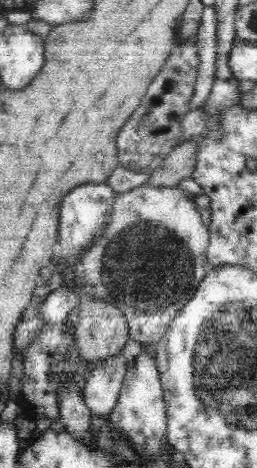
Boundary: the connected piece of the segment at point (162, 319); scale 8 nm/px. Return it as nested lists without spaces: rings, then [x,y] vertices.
[[[140,185],[116,194],[110,213],[99,236],[80,259],[84,274],[85,297],[109,303],[124,313],[129,325],[129,338],[142,345],[155,345],[168,329],[180,309],[192,299],[194,292],[209,273],[207,260],[209,231],[198,212],[193,196],[177,186]]]

